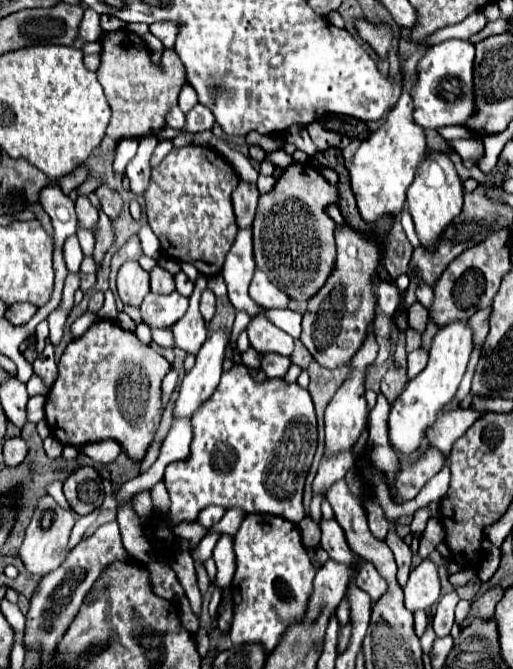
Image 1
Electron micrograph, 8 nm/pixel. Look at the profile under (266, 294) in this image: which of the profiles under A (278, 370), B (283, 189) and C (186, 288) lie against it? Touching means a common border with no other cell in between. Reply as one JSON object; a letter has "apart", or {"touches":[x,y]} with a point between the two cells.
{"A":"apart","B":{"touches":[273,282]},"C":"apart"}

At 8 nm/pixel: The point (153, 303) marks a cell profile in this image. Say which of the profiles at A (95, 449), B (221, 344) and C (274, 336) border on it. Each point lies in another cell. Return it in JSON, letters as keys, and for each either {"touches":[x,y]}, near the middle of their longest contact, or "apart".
{"A":"apart","B":"apart","C":"apart"}

